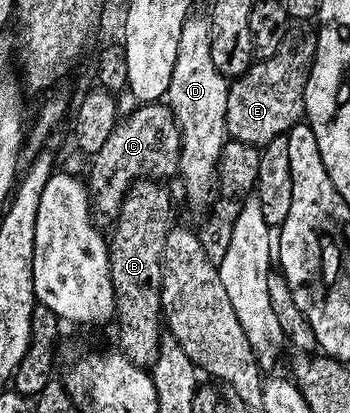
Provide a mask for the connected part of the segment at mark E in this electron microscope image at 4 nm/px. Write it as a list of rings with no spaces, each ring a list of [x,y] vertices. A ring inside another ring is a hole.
[[[292,22],[284,34],[284,42],[280,42],[280,50],[276,50],[272,58],[251,63],[249,70],[230,84],[228,114],[226,115],[226,135],[229,139],[263,146],[277,135],[289,132],[292,126],[303,123],[306,114],[304,86],[308,82],[308,74],[314,61],[317,45],[318,33],[313,23]]]

